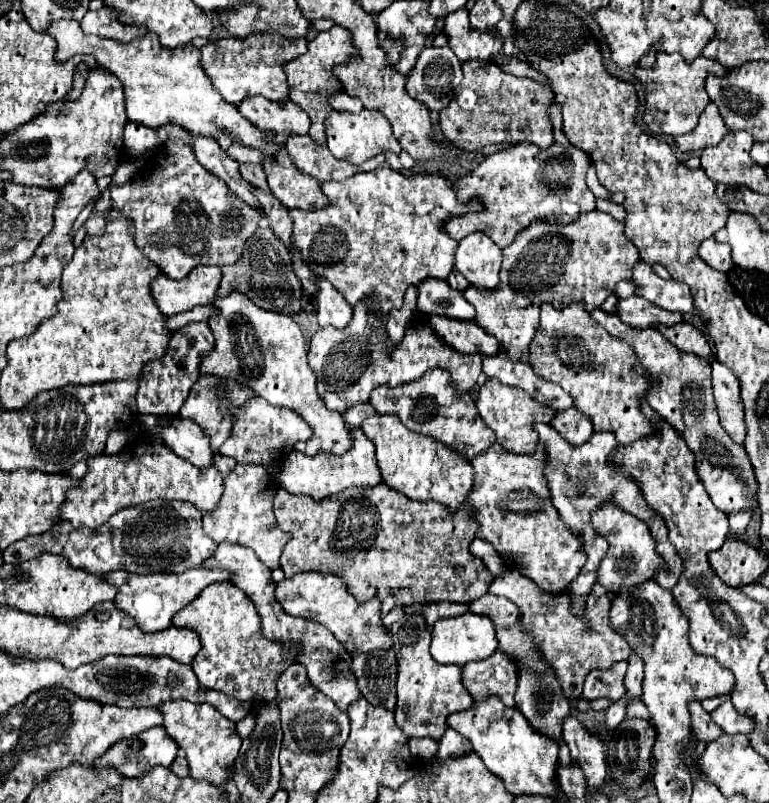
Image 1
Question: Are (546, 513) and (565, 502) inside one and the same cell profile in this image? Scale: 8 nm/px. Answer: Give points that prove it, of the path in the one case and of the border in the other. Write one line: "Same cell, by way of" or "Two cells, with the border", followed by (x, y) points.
Two cells, with the border (547, 451), (544, 476), (548, 481), (553, 505), (557, 508), (561, 519), (567, 524), (567, 527), (572, 529), (574, 534), (582, 537), (586, 554)

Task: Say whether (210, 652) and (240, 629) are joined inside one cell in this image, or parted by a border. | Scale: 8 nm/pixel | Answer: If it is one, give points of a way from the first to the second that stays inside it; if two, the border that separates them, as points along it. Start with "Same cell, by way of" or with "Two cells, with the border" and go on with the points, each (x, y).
Same cell, by way of (210, 646)

